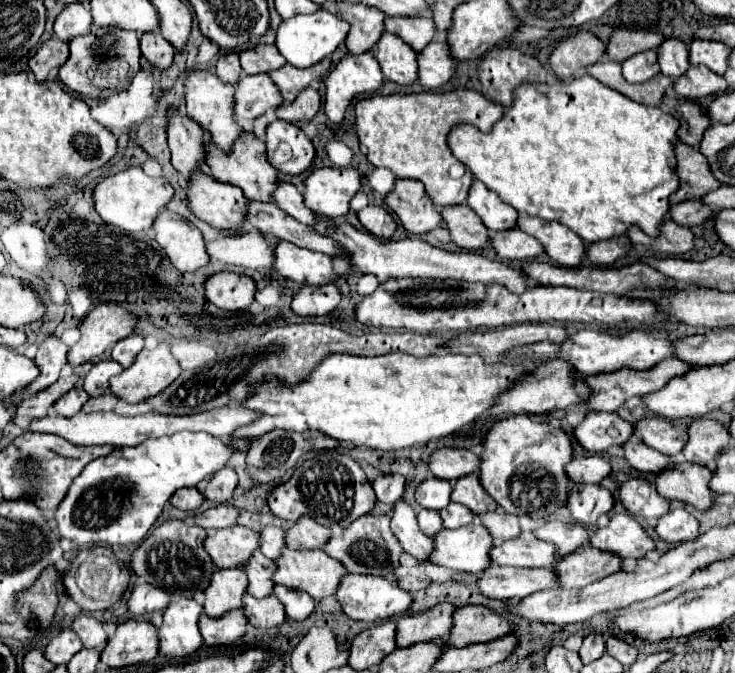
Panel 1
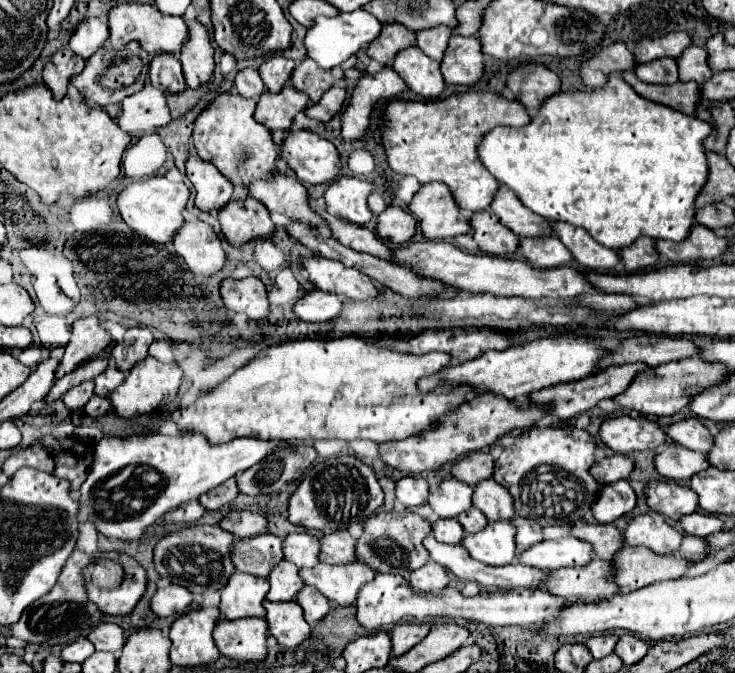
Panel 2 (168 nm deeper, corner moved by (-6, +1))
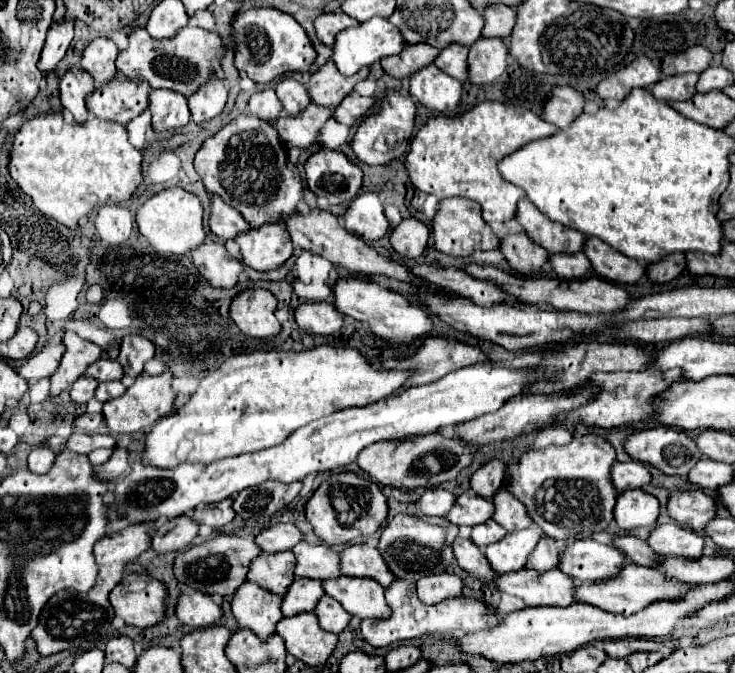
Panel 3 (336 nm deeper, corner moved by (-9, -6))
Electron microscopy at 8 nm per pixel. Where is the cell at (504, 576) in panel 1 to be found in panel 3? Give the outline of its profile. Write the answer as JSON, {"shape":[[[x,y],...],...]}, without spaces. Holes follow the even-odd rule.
{"shape":[[[625,563],[625,567],[613,575],[613,579],[605,579],[601,583],[581,583],[577,587],[577,599],[583,603],[593,603],[595,607],[601,607],[603,611],[609,613],[619,613],[619,615],[633,615],[639,609],[647,607],[653,601],[677,601],[685,597],[687,591],[691,591],[695,585],[689,585],[679,579],[669,579],[665,573],[657,571],[655,567],[641,567],[635,563]]]}

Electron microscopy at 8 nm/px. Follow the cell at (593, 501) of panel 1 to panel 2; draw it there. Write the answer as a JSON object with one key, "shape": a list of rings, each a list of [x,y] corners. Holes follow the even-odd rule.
{"shape":[[[620,480],[616,484],[602,486],[590,510],[600,524],[610,524],[622,514],[628,514],[634,508],[634,504],[636,504],[634,490],[626,480]]]}

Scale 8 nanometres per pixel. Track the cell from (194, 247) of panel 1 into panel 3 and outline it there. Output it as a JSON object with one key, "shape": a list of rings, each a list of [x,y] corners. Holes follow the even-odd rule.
{"shape":[[[207,241],[197,251],[191,251],[195,267],[205,275],[205,279],[213,287],[231,289],[237,285],[239,275],[243,271],[243,263],[227,253],[227,249],[221,243]]]}

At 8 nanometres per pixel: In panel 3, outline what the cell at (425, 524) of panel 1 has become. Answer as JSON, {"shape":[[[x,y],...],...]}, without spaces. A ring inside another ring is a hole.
{"shape":[[[457,539],[453,543],[455,549],[455,559],[459,563],[461,569],[473,573],[477,579],[483,579],[487,585],[491,585],[495,579],[495,571],[491,569],[487,557],[483,555],[483,551],[473,543],[473,541],[465,541],[465,539]]]}

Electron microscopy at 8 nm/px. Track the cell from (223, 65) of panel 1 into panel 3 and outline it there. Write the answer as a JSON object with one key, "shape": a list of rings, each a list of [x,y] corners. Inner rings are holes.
{"shape":[[[265,89],[249,99],[249,113],[267,123],[275,123],[283,115],[283,105],[273,89]]]}

